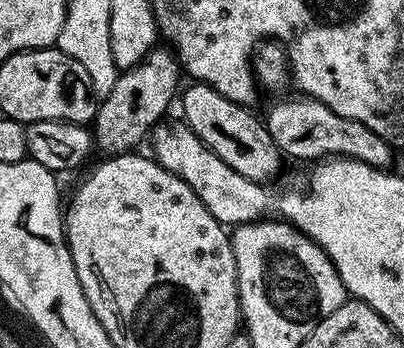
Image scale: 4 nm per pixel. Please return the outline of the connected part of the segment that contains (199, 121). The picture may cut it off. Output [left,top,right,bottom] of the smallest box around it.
[178,81,282,183]

